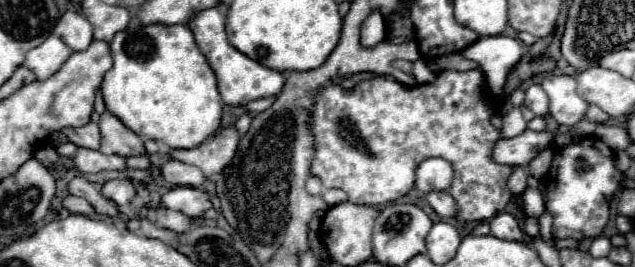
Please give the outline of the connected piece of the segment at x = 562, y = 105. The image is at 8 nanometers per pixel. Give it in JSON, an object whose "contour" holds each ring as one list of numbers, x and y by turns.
{"contour":[[546,76,540,86,550,98,550,116,560,126,574,126,584,118,588,102,578,96,574,76]]}

